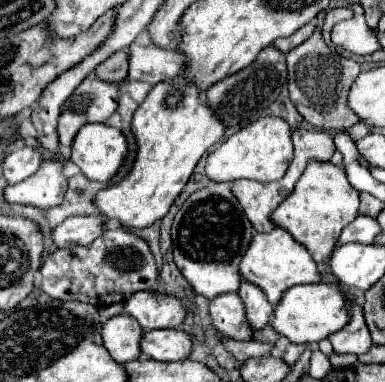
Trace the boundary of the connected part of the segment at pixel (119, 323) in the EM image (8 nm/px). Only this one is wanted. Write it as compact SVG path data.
M125 314L113 316L103 326L105 348L109 350L111 358L121 364L139 358L141 338L143 338L143 328L139 328L137 320L131 320Z

